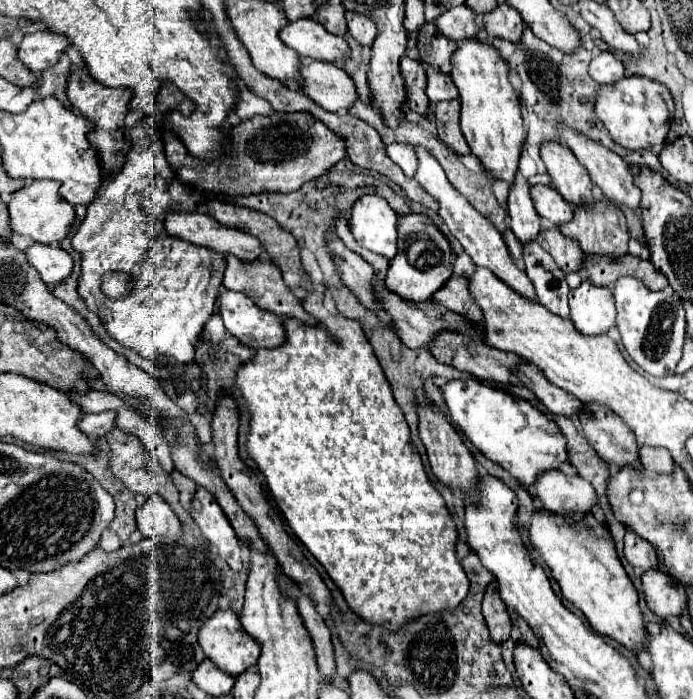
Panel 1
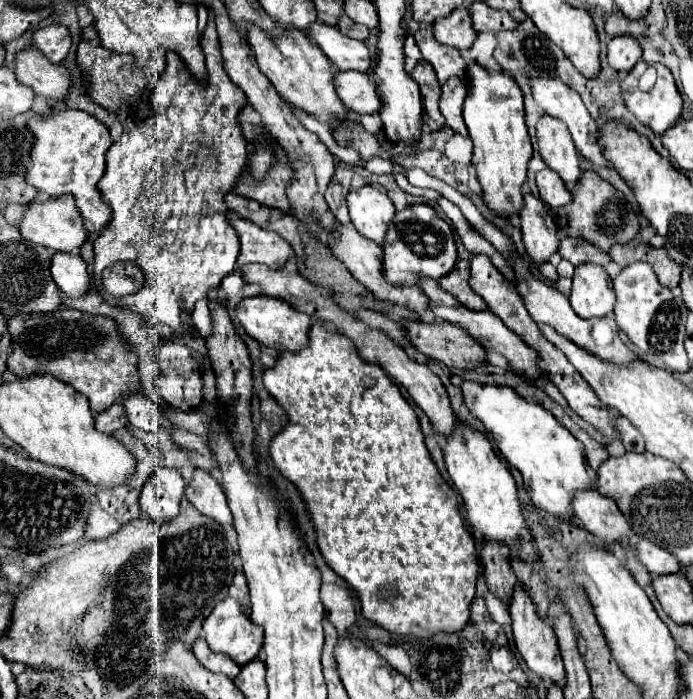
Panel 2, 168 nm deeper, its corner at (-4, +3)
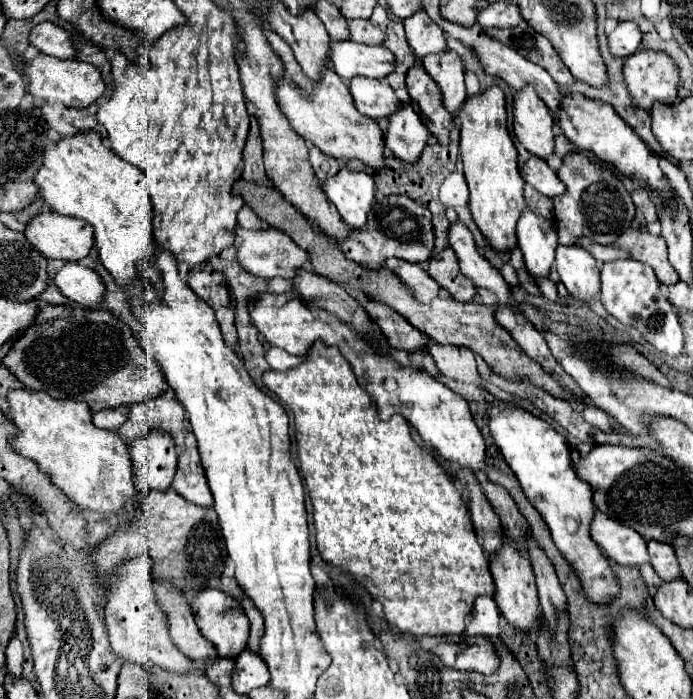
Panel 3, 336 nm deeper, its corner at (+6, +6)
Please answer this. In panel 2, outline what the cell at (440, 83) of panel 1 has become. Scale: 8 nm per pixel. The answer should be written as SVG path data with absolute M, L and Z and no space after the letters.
M431 27L419 29L417 33L413 33L413 37L415 37L415 41L423 53L423 59L427 59L433 65L439 83L445 83L451 75L463 75L465 73L467 63L465 63L461 51L455 51L455 47L447 47L447 45L437 43L433 39Z

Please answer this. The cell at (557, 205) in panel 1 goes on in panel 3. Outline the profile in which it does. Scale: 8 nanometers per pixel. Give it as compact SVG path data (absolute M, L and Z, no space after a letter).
M531 156L527 160L527 164L521 166L521 176L523 176L523 180L527 184L531 184L543 196L555 198L555 192L557 192L557 196L561 196L565 192L565 184L561 184L561 180L547 166L547 162L541 160L541 158L537 158L537 156Z

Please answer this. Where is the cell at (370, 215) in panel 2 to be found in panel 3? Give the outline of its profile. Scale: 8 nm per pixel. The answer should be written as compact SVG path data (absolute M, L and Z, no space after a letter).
M341 168L323 184L323 192L353 230L367 224L367 216L375 204L375 182L369 174Z

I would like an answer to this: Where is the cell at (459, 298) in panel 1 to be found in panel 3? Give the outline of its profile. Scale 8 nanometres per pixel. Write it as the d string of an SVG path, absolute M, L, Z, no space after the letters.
M447 248L447 250L443 250L443 252L435 254L435 256L431 256L423 264L423 268L455 300L459 300L459 302L471 302L477 296L477 288L473 286L473 282L465 280L461 276L457 256L455 256L455 252L451 248Z

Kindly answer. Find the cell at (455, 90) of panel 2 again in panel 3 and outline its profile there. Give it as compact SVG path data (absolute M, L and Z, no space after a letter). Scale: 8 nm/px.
M451 50L445 56L425 56L423 68L427 74L437 82L443 106L449 114L455 114L455 110L461 106L461 100L465 100L465 82L463 82L463 64L461 58Z

